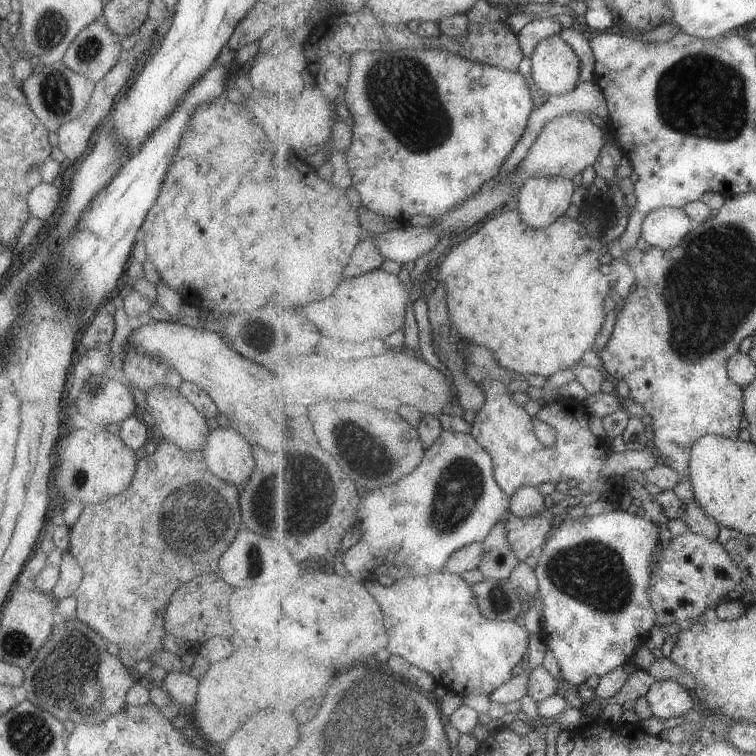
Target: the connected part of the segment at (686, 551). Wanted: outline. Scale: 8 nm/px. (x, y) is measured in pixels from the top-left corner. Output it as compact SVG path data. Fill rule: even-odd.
M691 530L681 536L673 536L668 547L659 552L659 558L654 559L652 568L652 583L649 592L653 608L658 614L656 624L662 628L673 622L703 618L703 612L707 608L716 608L728 601L729 592L733 592L737 588L737 584L742 584L740 578L742 574L731 560L731 556L723 544L707 538L707 535L694 533Z

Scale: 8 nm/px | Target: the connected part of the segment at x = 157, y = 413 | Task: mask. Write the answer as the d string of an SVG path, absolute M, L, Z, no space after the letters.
M153 386L145 393L145 410L153 417L154 424L163 438L173 442L177 448L184 451L202 451L207 444L207 434L211 432L205 422L205 417L195 410L195 407L178 391L170 386Z

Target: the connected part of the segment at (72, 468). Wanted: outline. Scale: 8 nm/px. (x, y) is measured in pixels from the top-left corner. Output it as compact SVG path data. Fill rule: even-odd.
M71 427L63 442L57 446L59 464L55 470L56 493L61 493L67 503L77 500L81 504L87 504L107 500L118 492L123 492L135 474L138 460L134 453L123 444L119 436L105 429L92 432Z

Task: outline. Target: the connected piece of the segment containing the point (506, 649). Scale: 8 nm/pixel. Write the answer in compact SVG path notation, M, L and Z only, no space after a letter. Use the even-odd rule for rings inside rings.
M441 571L431 576L409 576L407 580L393 582L392 586L379 584L372 579L362 583L382 606L387 634L390 636L387 650L391 656L403 656L411 664L433 674L440 686L463 698L471 694L493 694L513 678L515 666L521 664L527 654L531 636L529 630L514 621L494 621L483 616L472 584L458 574Z

